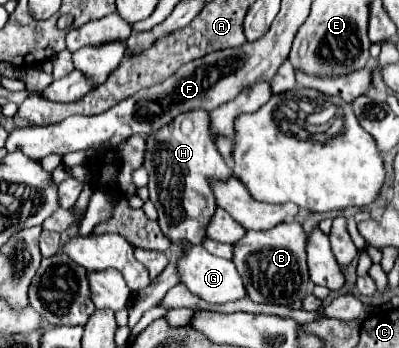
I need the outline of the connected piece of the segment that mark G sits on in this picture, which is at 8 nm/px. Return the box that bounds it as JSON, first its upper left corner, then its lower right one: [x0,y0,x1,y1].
[179,244,247,304]

